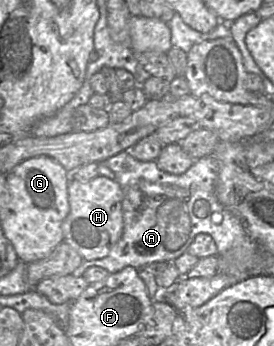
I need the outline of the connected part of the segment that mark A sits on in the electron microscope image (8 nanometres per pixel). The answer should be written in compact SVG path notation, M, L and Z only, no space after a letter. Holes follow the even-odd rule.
M128 151L120 152L98 164L115 174L116 182L123 191L123 233L106 257L84 260L72 275L82 276L88 268L94 266L113 274L128 266L141 269L153 262L172 263L187 252L198 234L210 235L216 243L218 253L224 253L237 239L243 239L246 235L241 221L216 198L219 165L213 156L195 160L181 175L160 170L156 161L139 161ZM200 199L209 203L209 214L204 218L198 218L193 213L193 205Z

